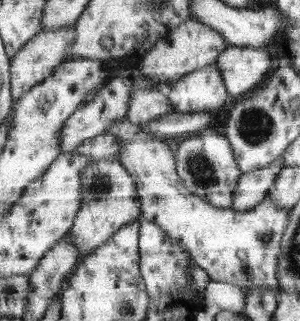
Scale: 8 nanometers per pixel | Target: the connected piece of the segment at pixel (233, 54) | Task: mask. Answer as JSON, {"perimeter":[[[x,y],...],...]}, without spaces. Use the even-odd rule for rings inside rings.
{"perimeter":[[[229,44],[214,65],[221,71],[230,101],[255,91],[272,71],[272,59],[266,50]]]}

